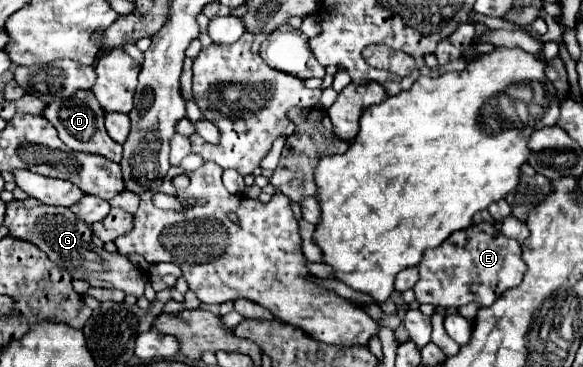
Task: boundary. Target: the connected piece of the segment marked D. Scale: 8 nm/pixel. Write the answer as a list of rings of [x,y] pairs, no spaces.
[[[75,91],[71,97],[63,101],[51,101],[43,109],[43,117],[59,131],[59,139],[71,149],[71,151],[83,151],[83,153],[97,153],[103,155],[115,163],[121,163],[123,159],[123,147],[117,145],[105,131],[103,119],[105,113],[99,107],[99,101],[95,101],[95,95],[91,91]]]

